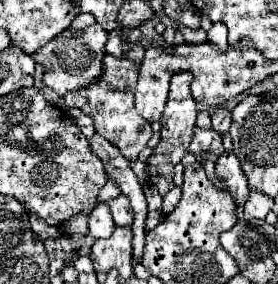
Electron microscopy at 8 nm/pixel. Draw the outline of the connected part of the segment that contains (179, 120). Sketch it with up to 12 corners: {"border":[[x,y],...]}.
{"border":[[191,75],[171,79],[161,117],[161,141],[147,167],[161,195],[187,153],[197,103]]}

